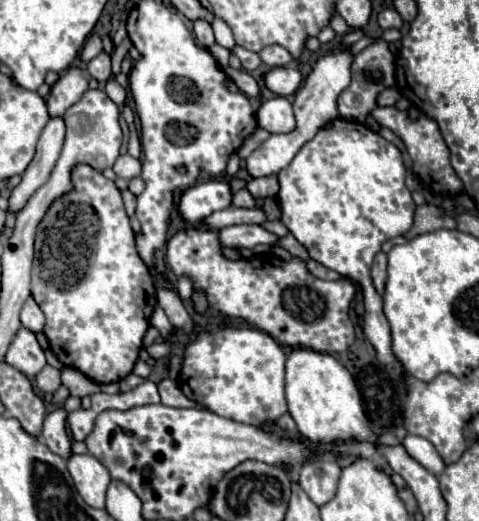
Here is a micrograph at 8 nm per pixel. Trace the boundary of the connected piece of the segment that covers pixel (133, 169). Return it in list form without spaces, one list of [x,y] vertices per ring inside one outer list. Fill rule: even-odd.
[[[121,155],[121,157],[115,161],[113,171],[117,173],[117,177],[123,177],[123,179],[139,177],[139,175],[141,175],[141,159],[135,159],[135,157],[131,157],[131,155]]]

